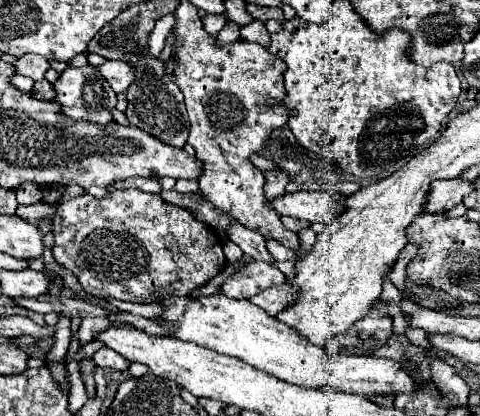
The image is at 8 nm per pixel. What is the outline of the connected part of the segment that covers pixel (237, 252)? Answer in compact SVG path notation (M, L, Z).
M226 242L224 244L224 256L226 256L226 260L228 260L228 264L234 264L234 262L238 262L240 258L242 258L242 250L234 244L234 242Z

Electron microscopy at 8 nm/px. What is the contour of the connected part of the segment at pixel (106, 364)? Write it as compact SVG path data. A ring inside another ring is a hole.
M100 348L92 356L92 360L96 362L96 366L100 366L100 368L112 368L112 370L128 370L128 366L130 366L128 360L124 360L120 354L116 354L116 352L108 350L108 348Z

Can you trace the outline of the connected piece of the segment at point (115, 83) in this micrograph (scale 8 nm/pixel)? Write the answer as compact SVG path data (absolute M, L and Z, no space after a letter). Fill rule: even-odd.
M106 60L104 64L96 66L96 70L106 78L106 82L112 86L114 92L126 92L128 86L134 80L134 72L130 64L124 64L122 60Z

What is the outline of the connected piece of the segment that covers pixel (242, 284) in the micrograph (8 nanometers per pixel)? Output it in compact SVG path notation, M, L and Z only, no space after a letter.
M254 260L222 284L222 294L228 298L248 298L272 284L282 284L286 276L272 264Z

